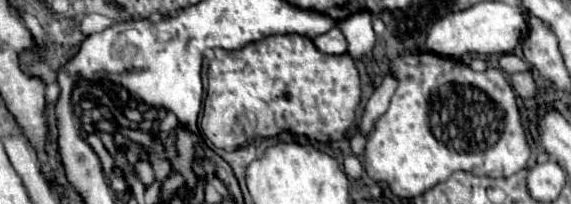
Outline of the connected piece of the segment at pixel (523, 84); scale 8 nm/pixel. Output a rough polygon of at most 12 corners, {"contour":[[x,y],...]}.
{"contour":[[531,70],[511,76],[521,98],[535,98],[537,86]]}

